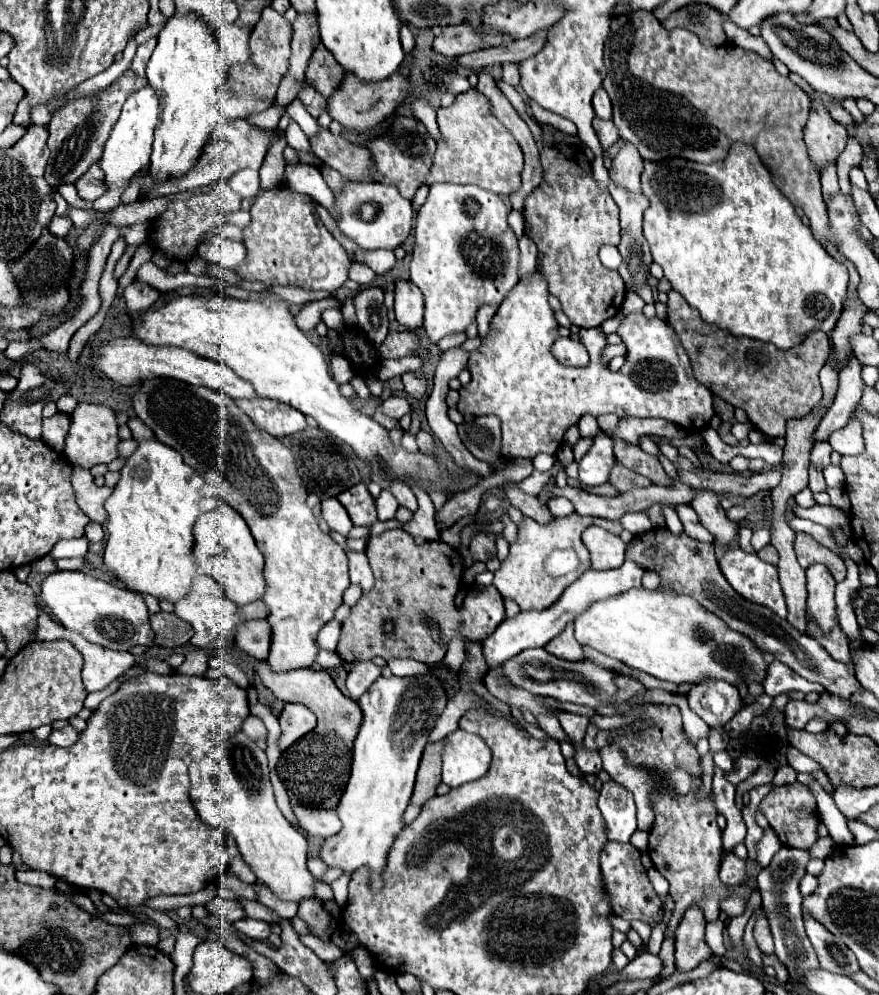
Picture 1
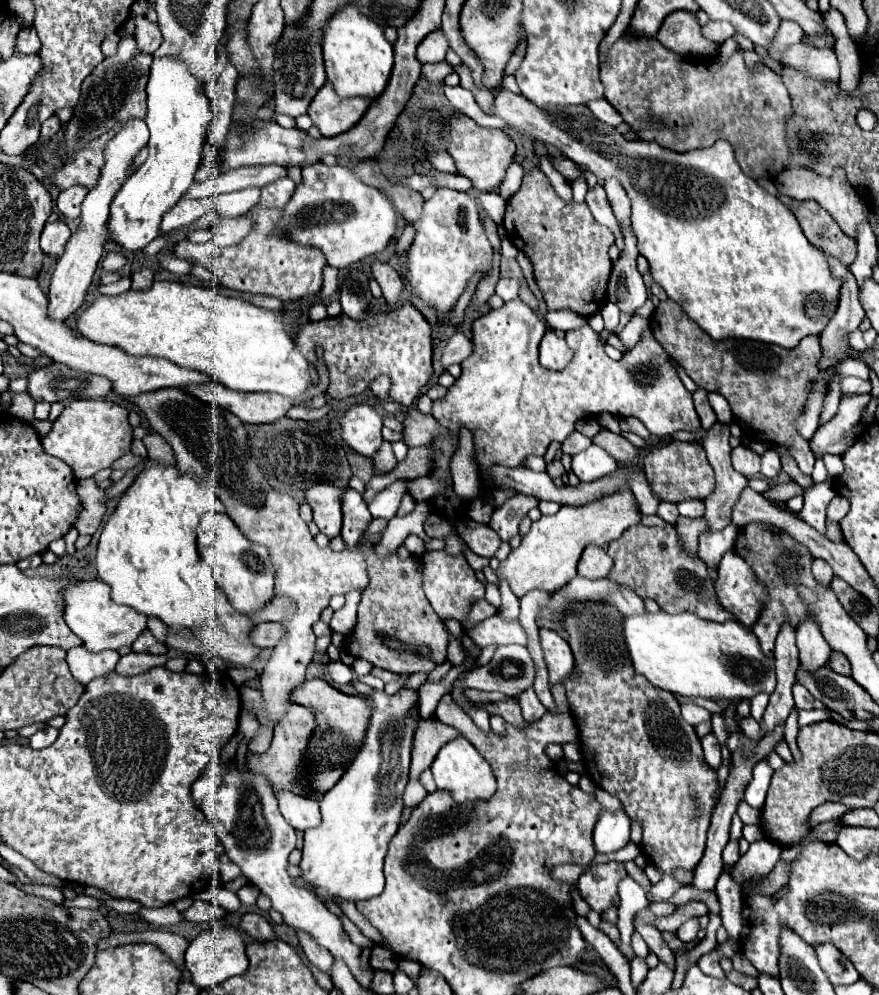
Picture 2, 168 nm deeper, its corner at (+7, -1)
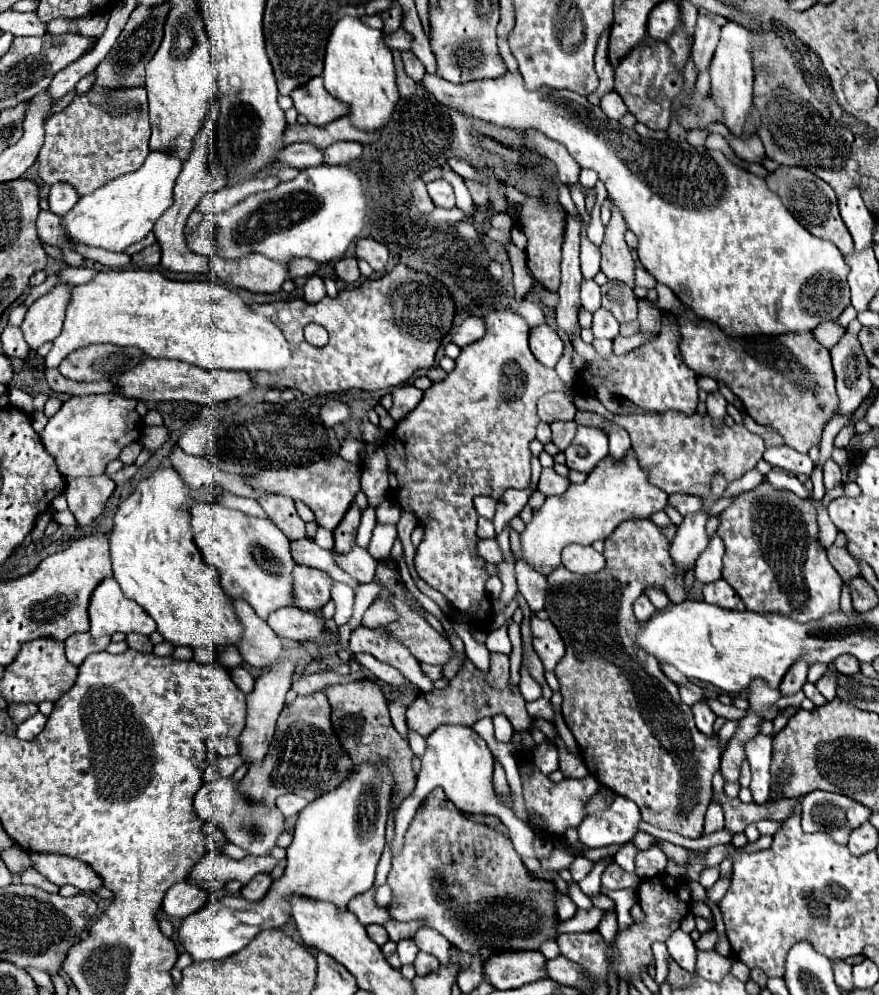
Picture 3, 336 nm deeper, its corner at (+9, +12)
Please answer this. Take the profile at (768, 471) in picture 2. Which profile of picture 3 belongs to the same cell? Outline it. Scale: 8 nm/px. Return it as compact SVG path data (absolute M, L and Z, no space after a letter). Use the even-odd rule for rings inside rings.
M786 445L782 447L768 447L764 451L764 461L768 461L772 467L778 467L778 469L784 469L784 471L790 471L794 475L800 475L800 473L806 473L810 475L814 471L814 463L808 455L802 455Z

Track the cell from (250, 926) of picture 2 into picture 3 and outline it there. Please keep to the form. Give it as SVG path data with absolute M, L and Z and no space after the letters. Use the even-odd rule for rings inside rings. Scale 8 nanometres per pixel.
M256 875L256 879L252 879L248 885L242 887L242 897L248 901L260 901L262 895L268 893L270 889L270 875Z

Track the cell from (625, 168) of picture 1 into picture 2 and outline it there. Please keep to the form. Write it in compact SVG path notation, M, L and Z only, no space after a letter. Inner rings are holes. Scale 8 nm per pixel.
M608 180L608 182L604 182L604 190L608 194L608 200L610 200L610 206L614 210L618 224L624 230L628 230L630 228L630 200L628 200L624 188L620 188L618 180Z

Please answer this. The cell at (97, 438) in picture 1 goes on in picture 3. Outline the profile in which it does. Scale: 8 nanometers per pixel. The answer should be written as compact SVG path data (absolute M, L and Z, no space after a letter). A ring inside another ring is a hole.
M120 393L106 395L72 395L68 397L60 411L52 415L40 435L46 451L56 459L60 473L66 479L76 479L84 475L102 475L112 459L118 459L122 447L138 441L142 433L142 419L136 413L136 399L124 397Z

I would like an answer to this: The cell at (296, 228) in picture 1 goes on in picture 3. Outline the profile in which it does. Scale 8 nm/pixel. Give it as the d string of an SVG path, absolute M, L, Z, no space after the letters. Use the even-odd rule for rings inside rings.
M250 253L242 259L224 259L216 255L212 257L212 267L220 279L254 293L276 293L282 283L290 279L288 263L276 263L260 253Z

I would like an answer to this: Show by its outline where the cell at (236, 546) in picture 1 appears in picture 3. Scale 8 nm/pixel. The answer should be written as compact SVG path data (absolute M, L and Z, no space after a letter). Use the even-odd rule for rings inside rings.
M196 503L190 509L190 513L192 513L190 525L194 533L194 543L202 551L204 559L220 573L222 589L228 597L240 597L248 601L262 619L266 619L274 609L292 605L292 569L296 563L290 555L288 537L272 521L222 507L218 503Z

